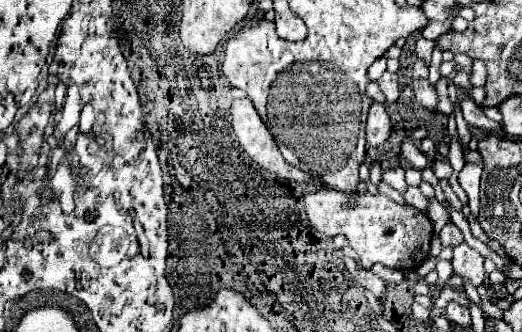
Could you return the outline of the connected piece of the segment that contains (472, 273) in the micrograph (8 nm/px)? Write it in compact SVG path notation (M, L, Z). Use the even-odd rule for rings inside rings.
M465 242L461 246L455 246L453 250L453 272L465 280L469 280L473 286L479 286L485 278L483 270L483 258L479 252L469 248Z

